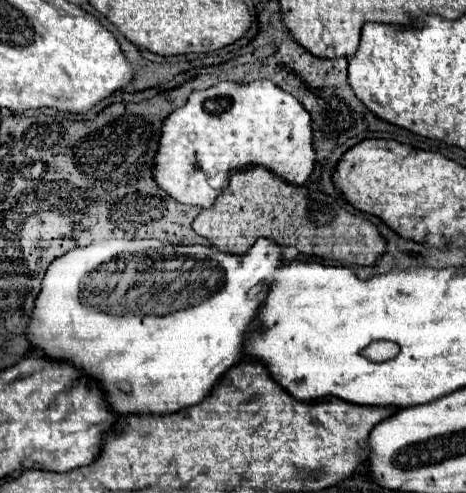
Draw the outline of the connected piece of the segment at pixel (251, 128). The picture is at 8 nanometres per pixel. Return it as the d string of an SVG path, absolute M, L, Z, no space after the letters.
M220 81L218 85L196 91L190 95L188 103L174 111L170 119L162 125L160 147L156 155L154 179L158 185L176 201L188 205L200 205L204 209L212 207L220 191L226 187L228 177L236 169L248 165L262 165L292 185L302 185L314 171L316 151L312 139L312 119L302 103L292 97L288 91L280 89L272 81L254 81L254 83L234 83Z

